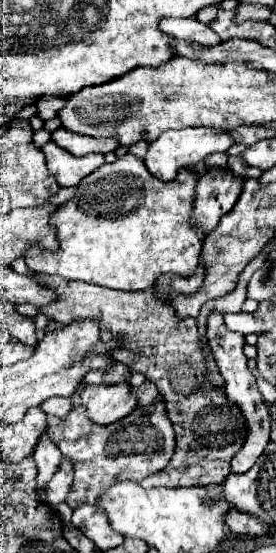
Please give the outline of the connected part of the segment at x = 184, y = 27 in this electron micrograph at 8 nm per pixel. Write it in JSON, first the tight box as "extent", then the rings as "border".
{"extent":[161,19,221,45],"border":[[[163,19],[161,21],[161,31],[165,31],[167,35],[175,37],[175,39],[183,39],[183,41],[191,41],[191,43],[199,43],[199,45],[219,45],[221,39],[217,37],[217,33],[213,33],[213,29],[209,29],[209,25],[197,21],[197,19]]]}

